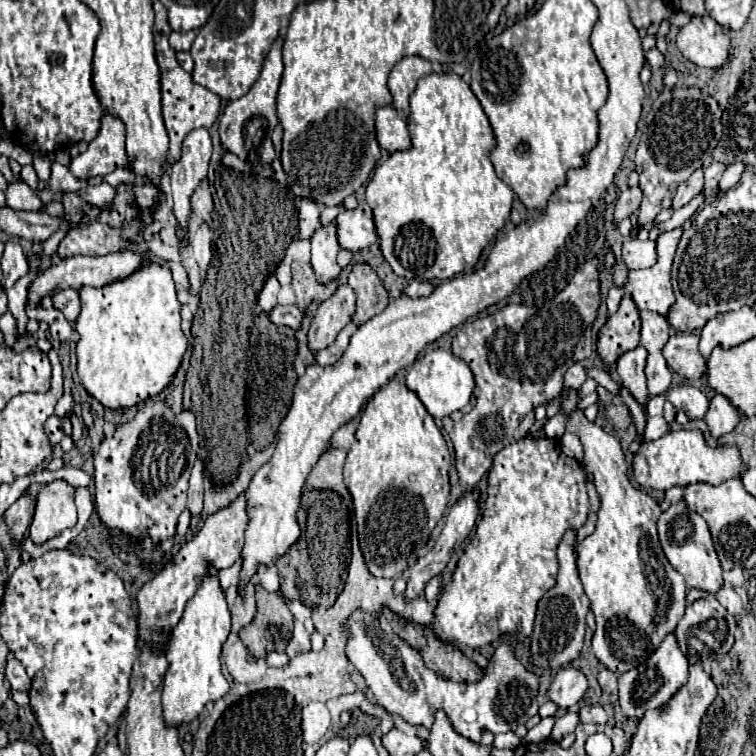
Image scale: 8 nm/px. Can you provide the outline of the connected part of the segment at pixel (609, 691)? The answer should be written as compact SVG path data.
M601 669L599 675L597 675L597 681L599 681L605 695L615 695L617 693L617 675L611 673L609 669Z

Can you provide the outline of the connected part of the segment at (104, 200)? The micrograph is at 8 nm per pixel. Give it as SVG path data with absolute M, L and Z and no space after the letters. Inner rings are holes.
M99 183L93 187L83 187L79 191L75 191L77 195L85 202L91 205L109 205L111 197L115 195L115 187L109 187L107 183Z

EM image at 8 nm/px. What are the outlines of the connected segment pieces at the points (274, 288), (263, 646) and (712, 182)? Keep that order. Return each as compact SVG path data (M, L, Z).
M271 275L267 281L265 281L265 285L263 285L263 289L261 289L261 293L259 293L259 307L263 309L263 311L267 311L267 309L273 309L275 305L277 305L277 293L279 293L279 281L277 281L277 277L275 275Z
M257 589L257 615L251 625L243 627L239 637L255 659L265 659L269 651L285 651L289 639L293 635L293 615L279 593L269 593L265 589Z
M715 161L705 169L705 189L703 189L705 201L711 201L717 195L717 181L721 179L723 171L725 171L725 165L719 165Z

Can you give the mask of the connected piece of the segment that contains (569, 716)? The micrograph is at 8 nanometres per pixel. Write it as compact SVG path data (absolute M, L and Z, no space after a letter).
M577 707L573 709L567 709L565 713L561 713L553 725L553 731L551 731L551 739L553 741L561 741L567 733L573 733L575 727L579 725L579 713L577 713Z

